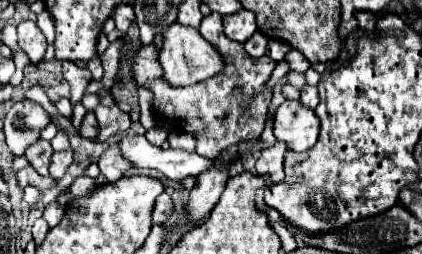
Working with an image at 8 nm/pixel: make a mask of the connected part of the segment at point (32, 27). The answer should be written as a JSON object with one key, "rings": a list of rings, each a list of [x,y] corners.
{"rings":[[[21,22],[17,26],[17,32],[19,32],[19,46],[21,50],[29,56],[31,62],[41,62],[43,60],[43,54],[47,50],[47,42],[45,42],[45,36],[43,32],[37,28],[35,22]]]}

